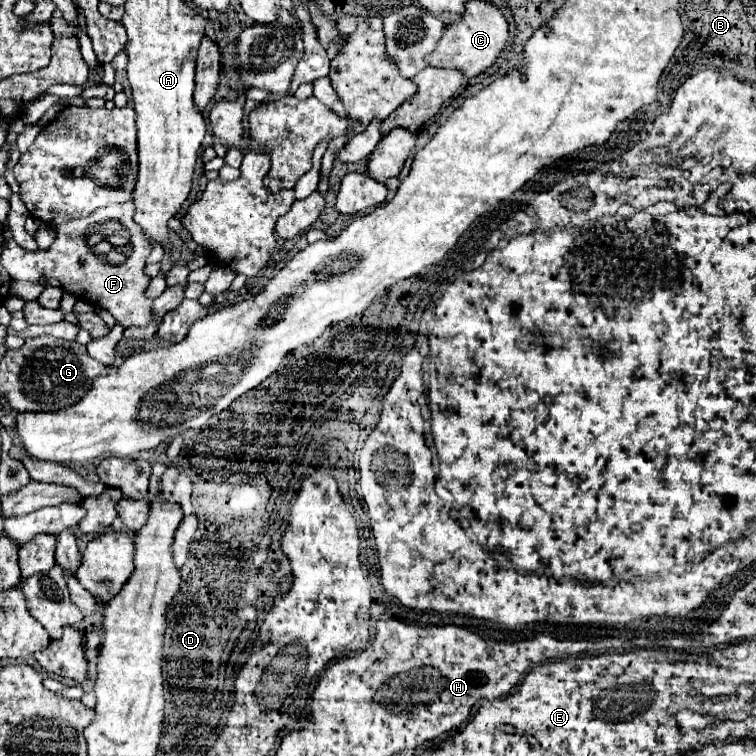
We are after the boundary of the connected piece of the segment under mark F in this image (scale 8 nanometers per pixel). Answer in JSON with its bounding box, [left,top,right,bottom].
[2,204,152,328]

